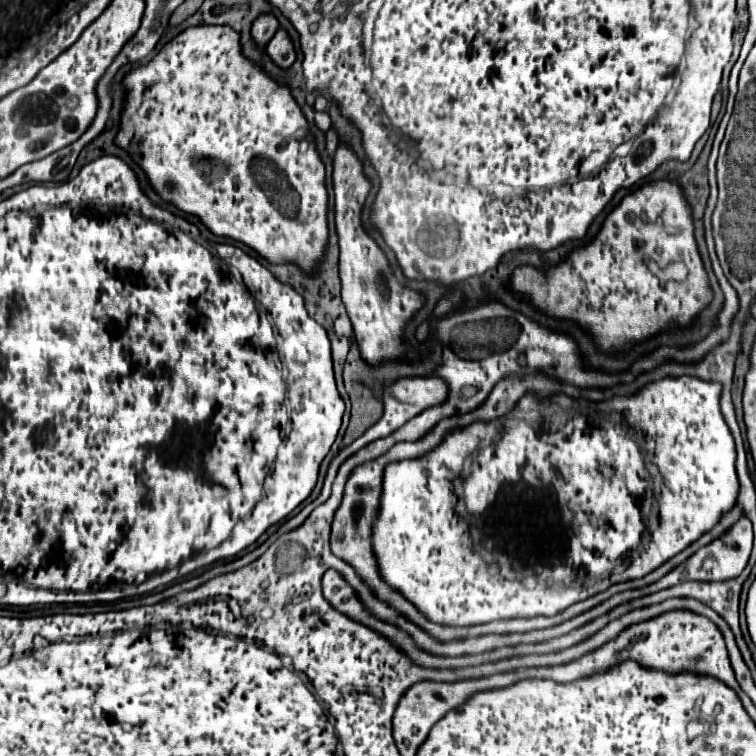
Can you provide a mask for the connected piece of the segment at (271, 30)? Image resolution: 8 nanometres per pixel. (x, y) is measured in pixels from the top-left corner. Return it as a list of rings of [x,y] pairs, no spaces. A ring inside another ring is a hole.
[[[261,15],[259,19],[255,19],[255,23],[251,27],[251,37],[253,37],[255,45],[265,47],[271,41],[271,37],[275,35],[277,27],[279,27],[279,23],[273,15]]]

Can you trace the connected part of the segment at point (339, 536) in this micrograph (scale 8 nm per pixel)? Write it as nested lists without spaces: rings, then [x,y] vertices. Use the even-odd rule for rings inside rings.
[[[439,421],[439,425],[435,425],[425,437],[417,439],[417,441],[409,441],[409,443],[397,443],[393,445],[385,455],[377,457],[377,459],[371,459],[359,467],[353,469],[353,473],[349,475],[347,479],[347,485],[345,485],[345,493],[343,493],[343,501],[339,505],[339,509],[335,511],[335,517],[333,517],[333,525],[331,525],[331,553],[335,557],[339,557],[341,561],[349,563],[357,575],[369,585],[369,589],[373,591],[373,595],[377,599],[381,599],[383,603],[391,605],[391,609],[399,611],[407,621],[415,623],[415,625],[427,631],[430,635],[435,636],[437,640],[443,642],[459,641],[463,637],[483,637],[483,635],[491,635],[491,633],[497,633],[497,635],[505,635],[505,633],[529,633],[529,631],[537,631],[537,629],[547,629],[547,627],[555,627],[559,623],[565,623],[589,609],[593,609],[595,605],[603,603],[605,599],[625,591],[623,583],[617,583],[617,585],[611,585],[607,591],[603,593],[597,593],[593,595],[591,599],[585,599],[581,603],[575,603],[571,605],[571,609],[565,609],[563,613],[559,613],[559,617],[535,617],[535,619],[511,619],[511,621],[493,621],[491,625],[479,625],[479,627],[441,627],[441,625],[435,625],[435,623],[429,623],[405,597],[399,597],[399,593],[391,593],[387,589],[387,585],[383,585],[383,581],[379,581],[379,573],[375,573],[375,559],[371,557],[371,517],[375,517],[375,505],[379,505],[379,489],[381,489],[381,475],[383,475],[383,465],[387,465],[387,461],[399,461],[399,459],[411,459],[411,457],[419,457],[419,453],[427,453],[427,449],[435,447],[437,441],[441,441],[445,429],[449,429],[449,425],[443,425],[443,421]]]

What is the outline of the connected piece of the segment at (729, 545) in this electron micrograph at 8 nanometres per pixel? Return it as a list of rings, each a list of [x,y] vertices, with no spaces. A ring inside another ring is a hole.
[[[741,517],[723,537],[719,537],[717,541],[709,543],[707,547],[701,547],[693,557],[689,557],[683,567],[685,567],[685,579],[683,581],[727,581],[733,577],[739,577],[741,571],[747,567],[749,555],[751,555],[751,547],[753,547],[753,529],[751,529],[751,521],[747,521],[747,517]]]

